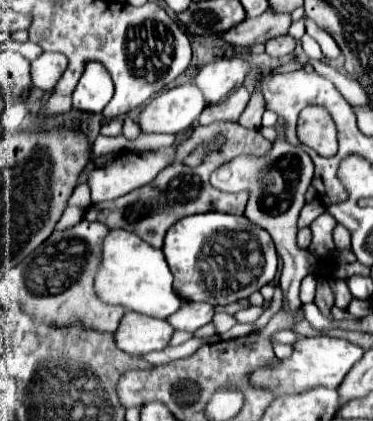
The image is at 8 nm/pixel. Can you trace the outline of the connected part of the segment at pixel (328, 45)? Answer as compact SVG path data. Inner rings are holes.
M304 16L304 24L306 24L306 32L322 46L322 54L326 58L338 58L340 56L340 48L338 48L338 44L334 42L334 38L328 32L324 32L322 28L318 28L316 22L310 20L308 16Z

